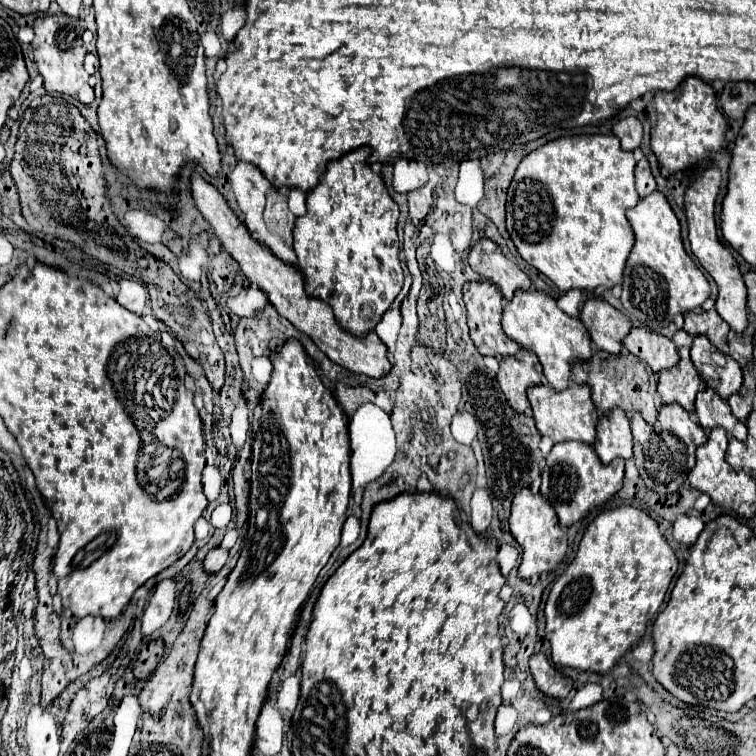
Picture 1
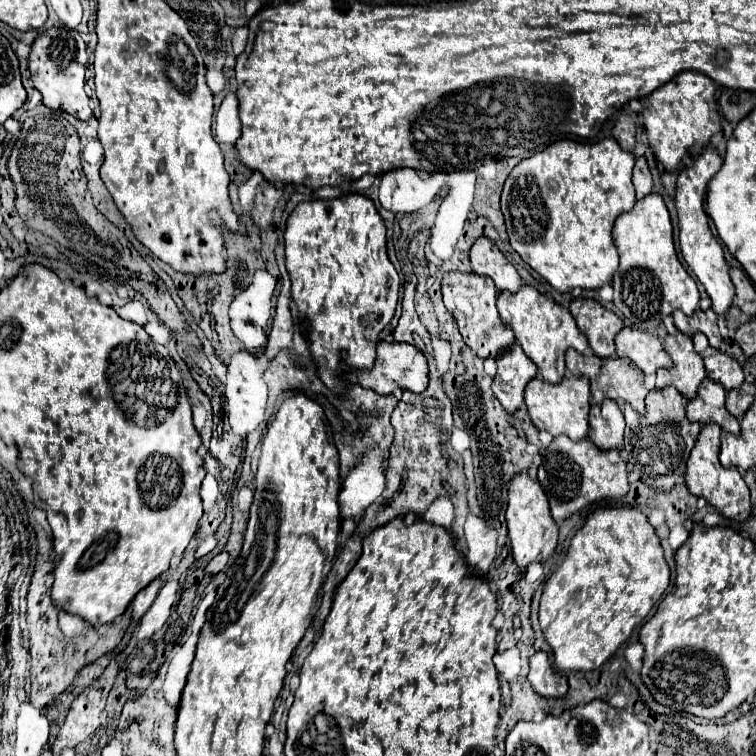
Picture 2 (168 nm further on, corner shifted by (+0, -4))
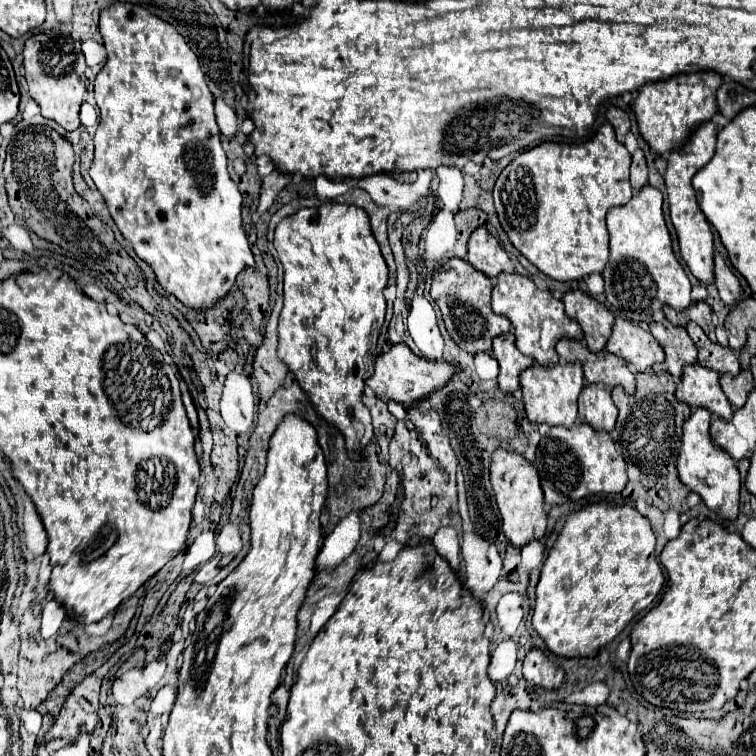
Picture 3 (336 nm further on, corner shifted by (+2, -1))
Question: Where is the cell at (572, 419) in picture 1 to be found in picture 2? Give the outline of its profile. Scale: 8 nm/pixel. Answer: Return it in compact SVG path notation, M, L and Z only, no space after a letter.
M535 377L525 387L525 405L529 409L529 417L533 425L541 431L545 429L553 437L567 435L573 441L581 441L589 433L589 409L591 409L591 391L589 391L589 379L587 377L565 377L561 383L551 385L543 381L541 377Z

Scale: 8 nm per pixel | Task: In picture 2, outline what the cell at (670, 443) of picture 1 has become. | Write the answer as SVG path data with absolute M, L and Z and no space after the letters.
M665 387L661 391L651 391L645 399L647 413L639 415L631 405L625 405L625 447L629 453L629 463L641 475L641 481L659 491L671 491L679 477L687 471L687 459L691 455L691 447L699 437L701 425L691 423L685 417L683 395L675 387Z

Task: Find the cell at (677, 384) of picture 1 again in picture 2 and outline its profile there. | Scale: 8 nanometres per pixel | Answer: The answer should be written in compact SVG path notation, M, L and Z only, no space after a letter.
M683 333L667 335L665 351L673 359L671 385L675 385L685 399L693 399L699 383L705 377L705 367L703 367L703 359L693 349L691 337Z

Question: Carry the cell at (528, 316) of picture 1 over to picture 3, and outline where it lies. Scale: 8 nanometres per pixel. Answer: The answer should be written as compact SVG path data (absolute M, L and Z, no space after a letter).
M501 274L495 278L495 286L493 286L493 312L495 314L503 314L511 320L513 328L515 328L515 338L517 338L517 348L535 358L537 364L541 366L553 366L557 364L557 354L555 350L541 350L539 346L539 330L541 330L541 322L545 318L551 318L555 320L557 324L563 324L565 320L565 312L563 312L563 302L553 298L553 294L549 290L541 290L535 286L535 282L527 276L521 276L521 274Z

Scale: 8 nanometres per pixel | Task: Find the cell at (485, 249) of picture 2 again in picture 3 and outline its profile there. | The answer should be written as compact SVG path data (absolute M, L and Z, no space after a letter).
M479 226L477 230L473 230L467 242L467 250L469 250L467 260L473 264L473 268L487 274L491 280L501 272L515 272L507 252L487 232L485 226Z

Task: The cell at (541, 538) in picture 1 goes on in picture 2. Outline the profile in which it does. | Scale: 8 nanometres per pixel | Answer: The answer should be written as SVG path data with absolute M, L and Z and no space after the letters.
M521 473L511 481L511 485L509 485L509 507L507 507L505 517L507 517L511 551L513 551L513 559L515 559L517 567L525 569L533 561L543 563L555 553L557 541L559 541L559 527L549 513L547 495L543 493L543 489L539 487L537 481L529 479L529 475Z

